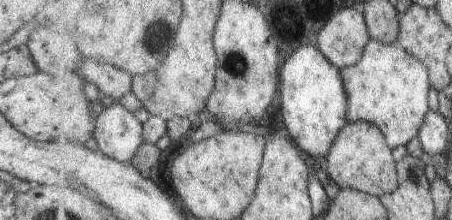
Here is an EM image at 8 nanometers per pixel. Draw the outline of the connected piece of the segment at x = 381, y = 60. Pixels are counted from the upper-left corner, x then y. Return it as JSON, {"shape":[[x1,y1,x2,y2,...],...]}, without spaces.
{"shape":[[372,38,365,59,351,67,343,70,345,83,351,97,351,109,349,110,349,119,351,122,365,120,373,122,386,131,391,147,401,147,409,145,415,137,420,137,422,127,427,121,427,115,431,113,431,91,434,83,432,82,432,68,430,68,422,59,413,55,408,49,402,47,400,43,388,44]]}

